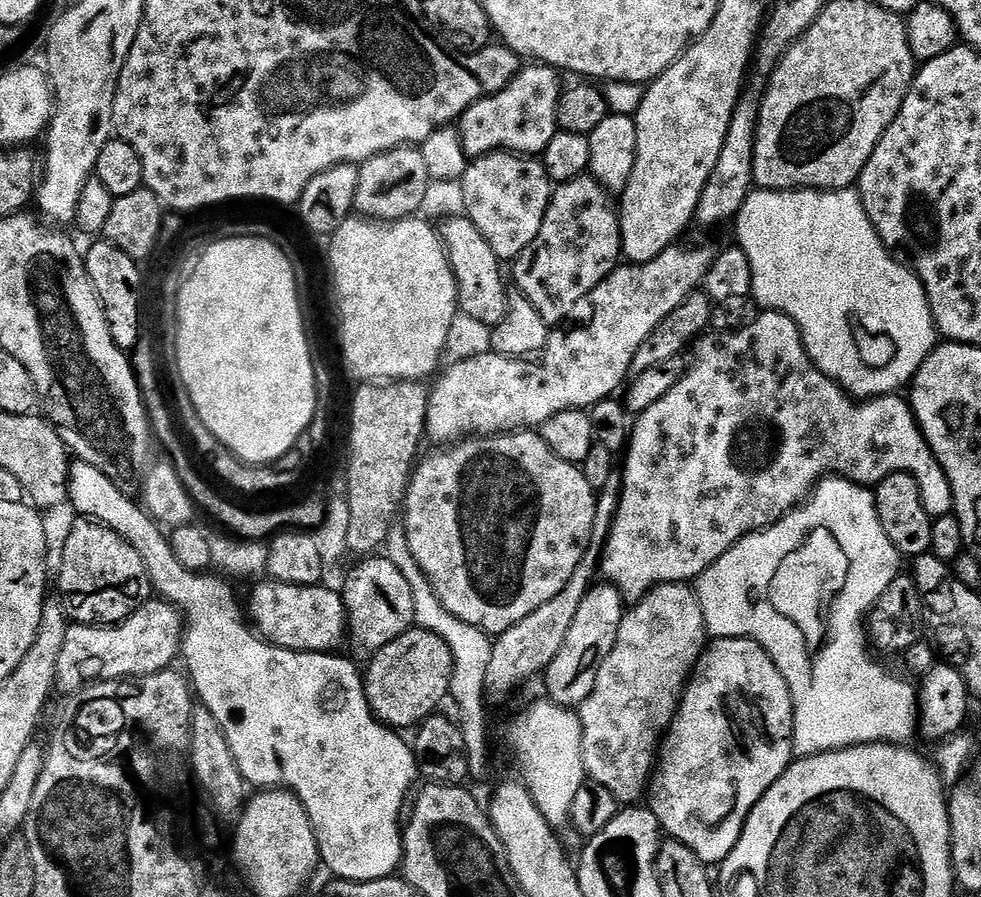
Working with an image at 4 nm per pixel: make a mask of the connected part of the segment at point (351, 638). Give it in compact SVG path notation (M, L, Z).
M379 554L361 560L364 561L345 578L342 597L344 613L348 616L346 648L353 652L351 655L357 661L368 662L392 640L406 634L415 625L416 619L410 584L402 578L398 566Z

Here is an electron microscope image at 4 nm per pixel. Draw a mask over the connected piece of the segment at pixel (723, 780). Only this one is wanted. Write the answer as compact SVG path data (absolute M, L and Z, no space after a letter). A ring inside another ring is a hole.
M713 639L696 661L672 725L660 741L646 793L652 799L650 810L675 843L685 844L704 865L719 865L734 850L754 805L793 759L792 699L782 674L754 641Z

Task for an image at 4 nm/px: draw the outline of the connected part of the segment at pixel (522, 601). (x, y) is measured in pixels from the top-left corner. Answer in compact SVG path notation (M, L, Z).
M517 430L494 436L467 438L445 447L443 450L436 450L433 456L426 456L415 465L408 481L408 491L404 494L402 505L403 543L408 545L408 550L422 574L426 574L437 599L450 614L454 614L454 618L462 618L462 622L470 622L470 626L478 626L489 634L499 634L510 630L510 626L522 622L522 618L526 618L526 614L534 614L534 610L538 610L538 606L550 602L550 598L554 598L554 594L558 594L562 590L562 586L566 586L566 582L570 582L570 574L574 574L574 570L580 565L584 549L590 543L597 493L583 478L582 468L569 461L564 461L558 454L552 452L543 440L541 433L536 430Z

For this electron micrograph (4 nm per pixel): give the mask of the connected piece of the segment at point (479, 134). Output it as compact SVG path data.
M536 62L521 67L502 91L470 105L458 121L464 153L470 158L488 152L510 152L533 158L543 154L558 130L556 119L562 83L556 76L559 76L557 69L549 68L547 64Z

